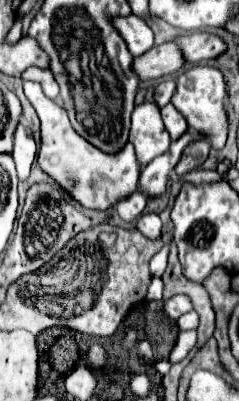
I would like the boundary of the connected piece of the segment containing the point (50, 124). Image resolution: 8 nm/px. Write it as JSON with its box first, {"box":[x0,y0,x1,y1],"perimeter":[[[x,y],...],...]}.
{"box":[23,82,141,210],"perimeter":[[[25,82],[23,88],[27,100],[33,104],[41,120],[41,146],[37,166],[45,170],[53,180],[57,180],[75,200],[79,200],[85,208],[107,210],[117,200],[121,200],[121,196],[129,196],[129,192],[139,188],[141,164],[137,162],[131,142],[117,156],[105,156],[99,148],[93,148],[93,144],[89,144],[73,130],[67,112],[43,94],[41,84]]]}

